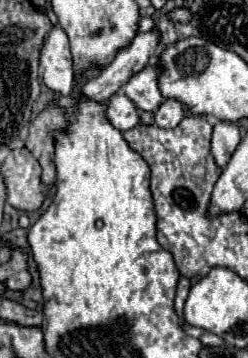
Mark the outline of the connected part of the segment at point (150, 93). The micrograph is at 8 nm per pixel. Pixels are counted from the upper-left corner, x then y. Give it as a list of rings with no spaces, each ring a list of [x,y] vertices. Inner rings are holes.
[[[144,67],[140,73],[132,75],[132,79],[122,87],[122,91],[138,109],[156,111],[156,107],[164,101],[156,83],[158,77],[160,77],[158,67]]]

